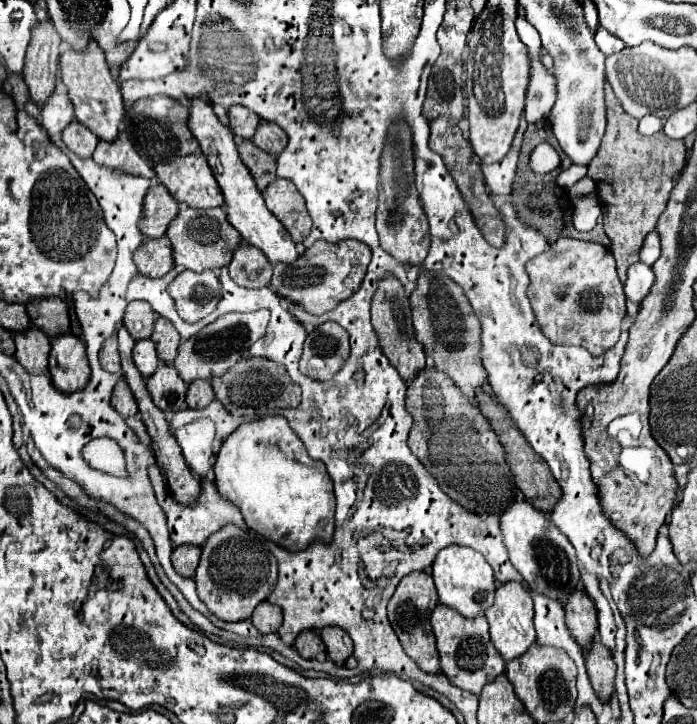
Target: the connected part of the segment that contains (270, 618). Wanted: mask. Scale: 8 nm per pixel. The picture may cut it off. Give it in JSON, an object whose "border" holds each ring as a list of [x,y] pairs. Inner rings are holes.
{"border":[[[262,602],[256,606],[252,614],[252,624],[260,634],[272,634],[278,632],[282,624],[282,610],[270,602]]]}

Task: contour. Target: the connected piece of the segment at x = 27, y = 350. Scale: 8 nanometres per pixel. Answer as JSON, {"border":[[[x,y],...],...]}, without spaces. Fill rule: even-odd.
{"border":[[[32,326],[28,332],[18,332],[14,336],[16,342],[16,360],[30,374],[46,374],[48,372],[48,356],[50,356],[50,338],[40,332],[40,328]]]}

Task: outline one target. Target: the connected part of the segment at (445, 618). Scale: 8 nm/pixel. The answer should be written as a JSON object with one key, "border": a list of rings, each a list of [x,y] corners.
{"border":[[[438,604],[432,610],[430,624],[432,624],[434,636],[436,636],[436,646],[438,646],[438,654],[440,654],[440,668],[446,674],[446,678],[452,680],[454,686],[478,696],[482,686],[492,682],[496,676],[504,674],[506,662],[502,660],[502,656],[496,652],[494,644],[490,642],[488,622],[484,616],[464,618],[456,610]]]}

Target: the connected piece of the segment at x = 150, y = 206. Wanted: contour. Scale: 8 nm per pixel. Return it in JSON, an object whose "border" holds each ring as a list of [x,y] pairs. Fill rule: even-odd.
{"border":[[[156,184],[150,188],[144,208],[146,208],[144,210],[146,218],[140,228],[144,228],[144,234],[148,238],[162,238],[168,230],[168,224],[180,212],[180,204],[172,198],[172,194],[162,184]]]}

